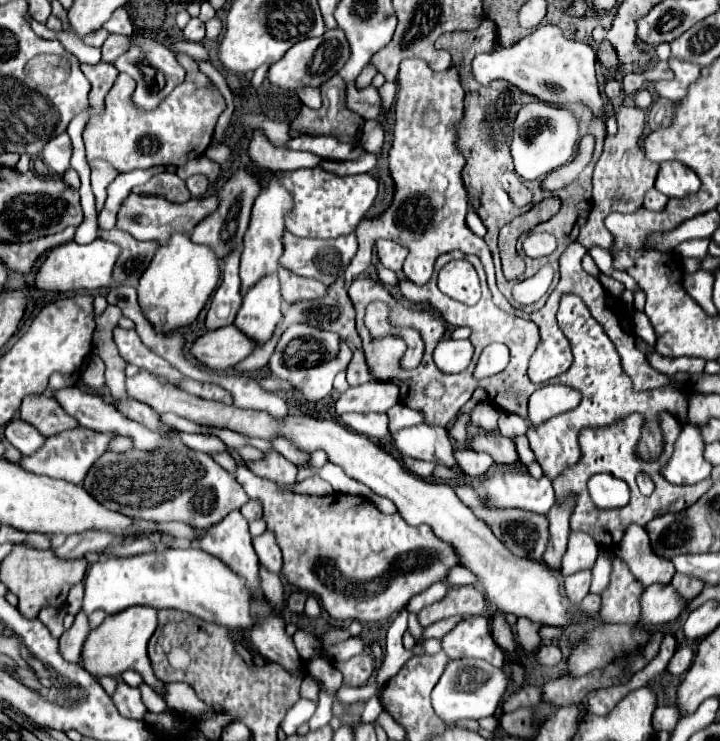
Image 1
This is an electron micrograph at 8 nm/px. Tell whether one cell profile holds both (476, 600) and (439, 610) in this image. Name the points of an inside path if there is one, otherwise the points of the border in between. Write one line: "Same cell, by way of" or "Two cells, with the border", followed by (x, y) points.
Same cell, by way of (455, 596)

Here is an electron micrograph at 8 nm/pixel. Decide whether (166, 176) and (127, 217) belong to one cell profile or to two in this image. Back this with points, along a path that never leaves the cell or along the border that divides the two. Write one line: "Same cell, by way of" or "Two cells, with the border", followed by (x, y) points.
Two cells, with the border (132, 192), (139, 195), (156, 195), (159, 197), (163, 197), (163, 199), (167, 199), (167, 201), (172, 201), (173, 203), (186, 203), (192, 197)

